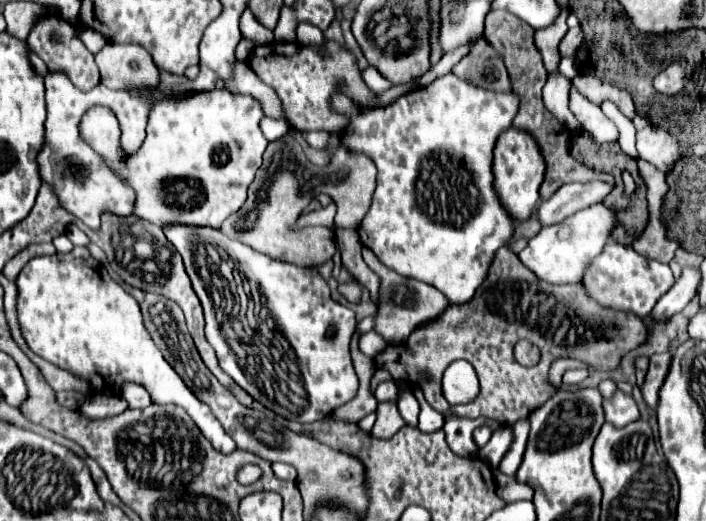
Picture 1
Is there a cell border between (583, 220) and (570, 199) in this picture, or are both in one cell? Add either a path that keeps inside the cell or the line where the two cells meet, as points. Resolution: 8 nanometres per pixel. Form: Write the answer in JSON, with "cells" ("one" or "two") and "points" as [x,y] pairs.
{"cells":"two","points":[[543,226],[558,224],[560,221],[564,221],[564,219],[574,215],[574,213],[586,209],[586,207],[603,203]]}

